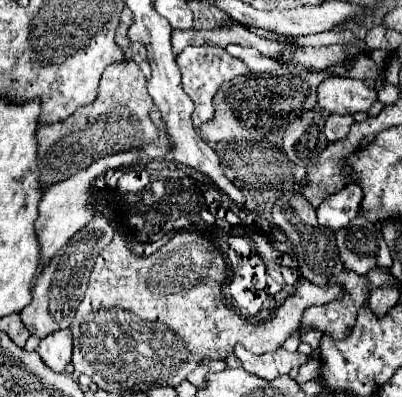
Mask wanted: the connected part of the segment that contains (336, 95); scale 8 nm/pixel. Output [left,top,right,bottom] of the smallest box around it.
[317,78,377,114]

